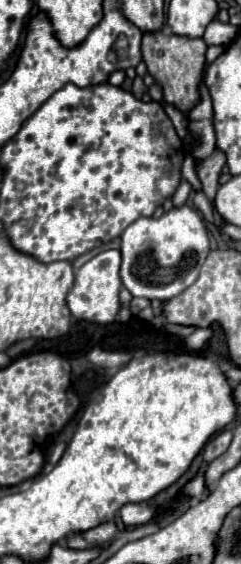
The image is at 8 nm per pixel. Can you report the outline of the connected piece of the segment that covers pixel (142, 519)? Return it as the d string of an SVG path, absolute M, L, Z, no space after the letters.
M127 503L119 509L119 515L125 525L147 525L155 517L155 509L145 503Z

